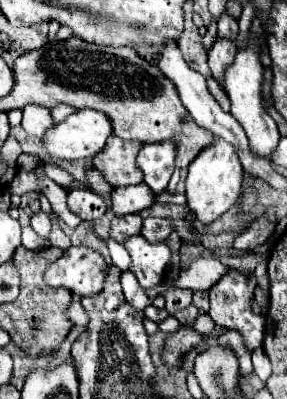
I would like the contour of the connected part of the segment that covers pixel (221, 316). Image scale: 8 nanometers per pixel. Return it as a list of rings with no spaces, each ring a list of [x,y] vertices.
[[[230,270],[210,288],[210,316],[218,328],[234,328],[244,336],[248,350],[256,350],[264,340],[264,316],[256,314],[252,308],[256,290],[256,276],[246,276],[238,270]]]

